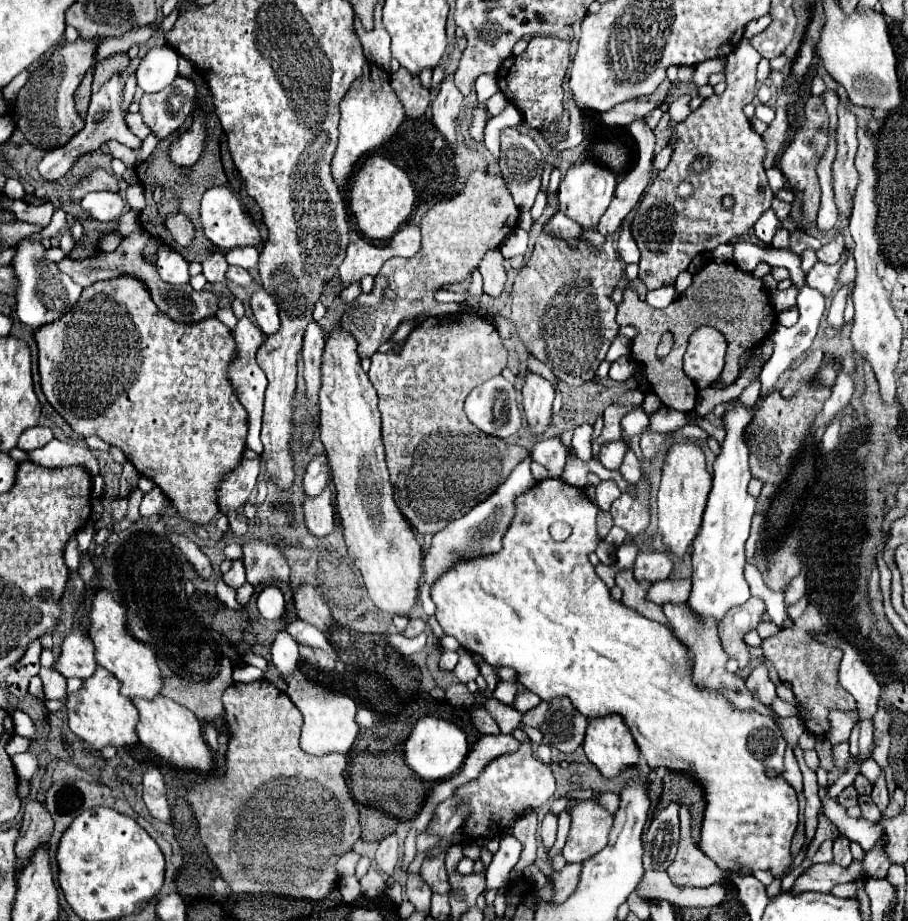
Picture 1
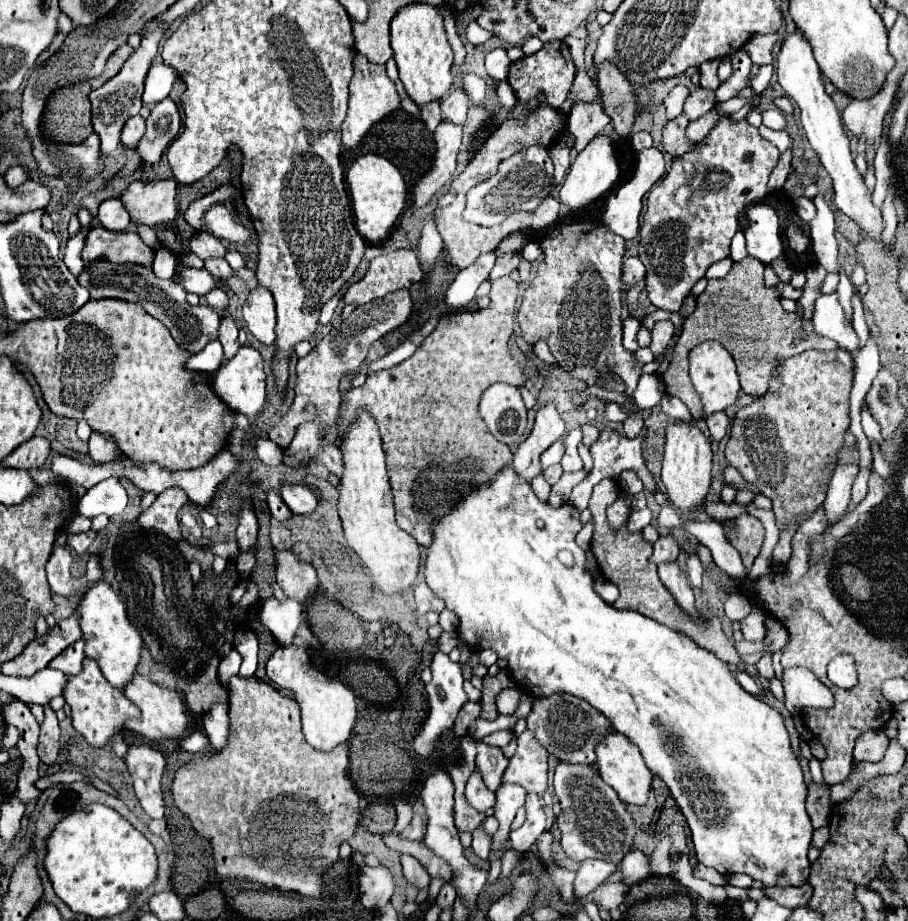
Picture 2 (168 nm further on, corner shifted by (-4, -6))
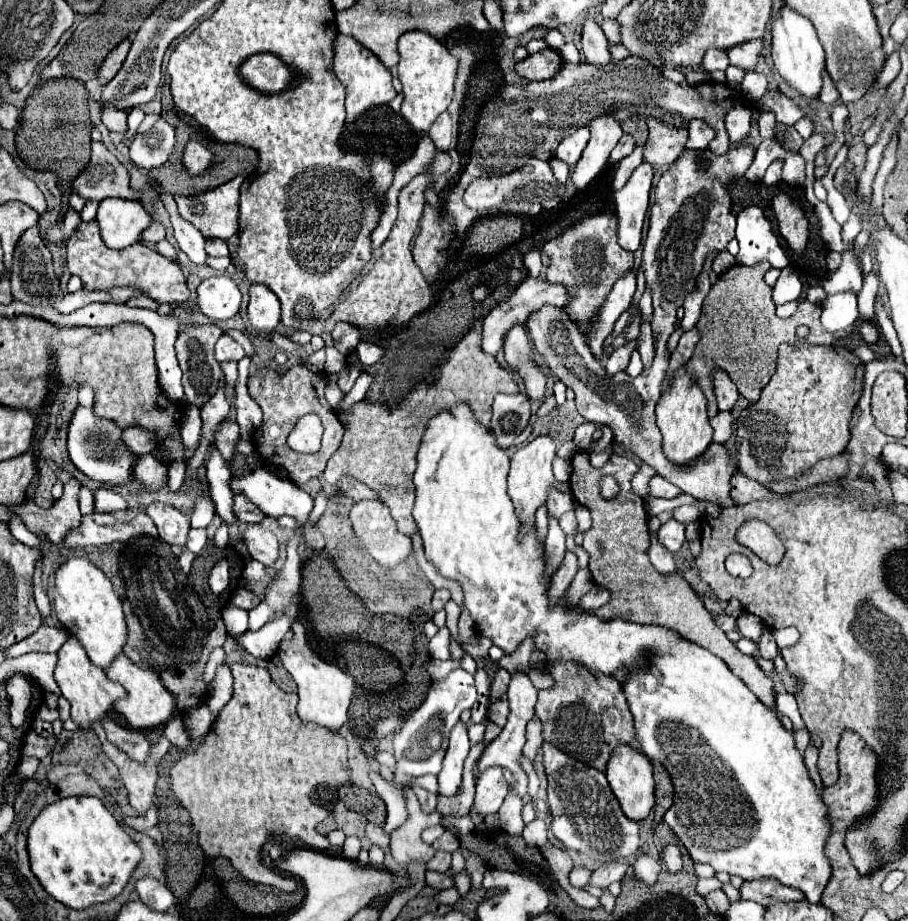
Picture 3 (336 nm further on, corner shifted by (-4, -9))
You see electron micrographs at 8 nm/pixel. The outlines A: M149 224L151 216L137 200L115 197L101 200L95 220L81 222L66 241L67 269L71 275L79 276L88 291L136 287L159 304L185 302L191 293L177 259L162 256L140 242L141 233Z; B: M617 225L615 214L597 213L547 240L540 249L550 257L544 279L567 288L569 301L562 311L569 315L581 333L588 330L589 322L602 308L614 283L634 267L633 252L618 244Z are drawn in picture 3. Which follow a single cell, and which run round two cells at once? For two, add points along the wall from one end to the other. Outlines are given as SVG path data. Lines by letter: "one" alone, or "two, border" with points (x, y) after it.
A: two, border (95, 219), (101, 239), (108, 247), (119, 249), (139, 242)
B: one

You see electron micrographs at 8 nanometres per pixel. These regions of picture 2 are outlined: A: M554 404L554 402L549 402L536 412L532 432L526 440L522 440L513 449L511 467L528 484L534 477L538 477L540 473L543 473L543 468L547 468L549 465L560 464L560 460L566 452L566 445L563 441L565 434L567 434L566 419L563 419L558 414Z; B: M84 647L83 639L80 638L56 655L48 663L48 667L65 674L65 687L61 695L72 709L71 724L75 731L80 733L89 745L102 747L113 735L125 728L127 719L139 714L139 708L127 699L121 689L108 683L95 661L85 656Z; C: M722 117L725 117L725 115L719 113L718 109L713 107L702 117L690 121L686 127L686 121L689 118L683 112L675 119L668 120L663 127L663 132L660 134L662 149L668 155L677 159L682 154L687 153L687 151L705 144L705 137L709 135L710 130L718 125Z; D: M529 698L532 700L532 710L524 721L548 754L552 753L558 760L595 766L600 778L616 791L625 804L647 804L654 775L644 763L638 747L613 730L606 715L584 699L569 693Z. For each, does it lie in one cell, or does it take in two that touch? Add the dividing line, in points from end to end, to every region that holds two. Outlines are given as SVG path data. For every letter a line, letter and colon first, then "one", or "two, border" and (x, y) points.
A: two, border (562, 439), (558, 438), (540, 456), (540, 463), (543, 467)
B: two, border (85, 656), (78, 673), (65, 675)
C: two, border (687, 127), (685, 129), (685, 136), (690, 141), (704, 140)
D: two, border (612, 729), (595, 747), (595, 765)

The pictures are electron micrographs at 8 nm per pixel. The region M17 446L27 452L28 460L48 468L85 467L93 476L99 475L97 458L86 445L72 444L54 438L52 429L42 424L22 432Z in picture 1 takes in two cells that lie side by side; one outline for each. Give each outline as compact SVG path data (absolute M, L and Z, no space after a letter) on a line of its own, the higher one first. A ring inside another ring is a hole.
M39 424L34 428L23 431L17 446L19 449L23 449L24 452L28 452L47 445L52 439L55 439L52 429L49 426Z
M52 439L50 443L28 451L28 460L48 468L72 467L80 465L85 467L93 476L99 475L97 458L86 445L72 444L58 439Z

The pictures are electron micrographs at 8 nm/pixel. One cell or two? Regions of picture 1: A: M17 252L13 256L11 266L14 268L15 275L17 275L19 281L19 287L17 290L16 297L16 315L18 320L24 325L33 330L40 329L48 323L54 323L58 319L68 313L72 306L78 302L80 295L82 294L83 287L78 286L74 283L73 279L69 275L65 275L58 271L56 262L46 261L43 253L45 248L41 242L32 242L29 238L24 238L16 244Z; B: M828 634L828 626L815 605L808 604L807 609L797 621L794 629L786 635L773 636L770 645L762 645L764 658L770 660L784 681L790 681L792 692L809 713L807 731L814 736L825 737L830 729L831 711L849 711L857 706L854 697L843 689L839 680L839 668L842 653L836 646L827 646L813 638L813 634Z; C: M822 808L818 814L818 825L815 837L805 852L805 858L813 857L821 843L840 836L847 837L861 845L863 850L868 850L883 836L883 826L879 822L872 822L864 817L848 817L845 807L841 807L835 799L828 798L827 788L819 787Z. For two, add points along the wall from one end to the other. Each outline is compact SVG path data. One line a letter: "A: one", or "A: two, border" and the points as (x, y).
A: one
B: one
C: two, border (823, 807), (824, 815), (836, 827), (840, 835)

